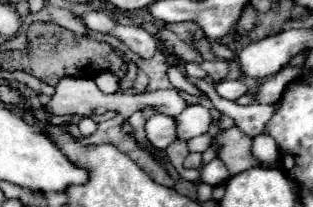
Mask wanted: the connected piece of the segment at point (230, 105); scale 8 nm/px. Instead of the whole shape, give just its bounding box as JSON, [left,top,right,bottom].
[188,79,278,137]

